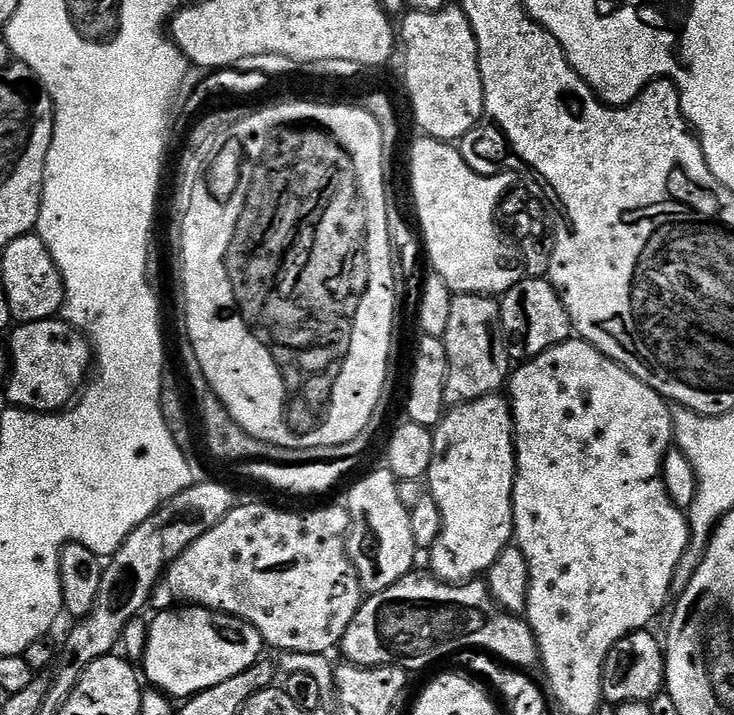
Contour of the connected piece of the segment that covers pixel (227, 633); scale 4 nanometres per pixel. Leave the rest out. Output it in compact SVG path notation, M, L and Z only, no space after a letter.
M177 606L155 615L144 644L142 676L169 698L197 696L210 686L218 686L218 682L226 682L226 678L234 678L234 674L242 674L261 659L260 651L266 648L262 634L239 616L195 606Z

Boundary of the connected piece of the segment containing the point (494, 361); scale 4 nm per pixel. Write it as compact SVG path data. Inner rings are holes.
M465 292L453 295L450 318L446 321L446 334L442 339L448 359L444 403L449 409L497 395L505 387L510 376L510 361L500 334L499 299Z

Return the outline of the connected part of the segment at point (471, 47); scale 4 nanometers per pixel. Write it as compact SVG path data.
M458 6L437 12L412 10L404 18L398 24L398 36L402 48L404 44L404 88L412 103L412 116L423 135L459 142L484 115L484 87L474 30Z

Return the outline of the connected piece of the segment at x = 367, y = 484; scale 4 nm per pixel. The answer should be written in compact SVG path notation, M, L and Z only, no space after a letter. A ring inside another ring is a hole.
M380 466L377 472L364 476L348 492L346 501L348 517L352 525L348 527L348 557L356 567L360 585L365 593L381 592L394 586L403 576L409 575L416 564L418 549L414 542L414 530L410 526L410 509L402 506L398 498L398 481L394 473L387 466Z

